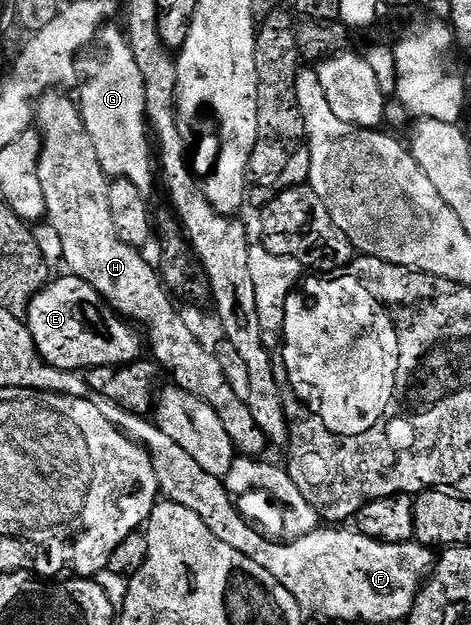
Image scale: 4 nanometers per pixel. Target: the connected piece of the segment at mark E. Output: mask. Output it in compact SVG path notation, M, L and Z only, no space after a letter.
M68 273L62 275L62 279L54 278L46 283L27 312L27 326L43 361L60 371L78 373L95 367L122 367L124 363L138 362L142 358L141 347L143 351L138 328L128 319L122 319L87 281Z

